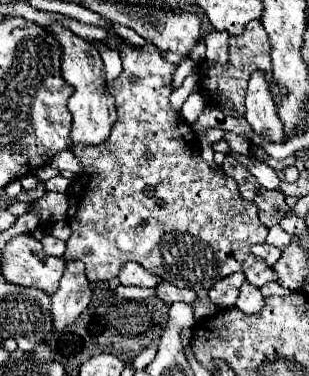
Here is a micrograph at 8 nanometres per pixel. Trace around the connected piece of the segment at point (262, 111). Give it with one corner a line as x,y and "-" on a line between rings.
262,71
250,77
246,91
246,121
258,133
268,137
272,143
284,143
284,123
276,115
276,103
268,91
268,83

